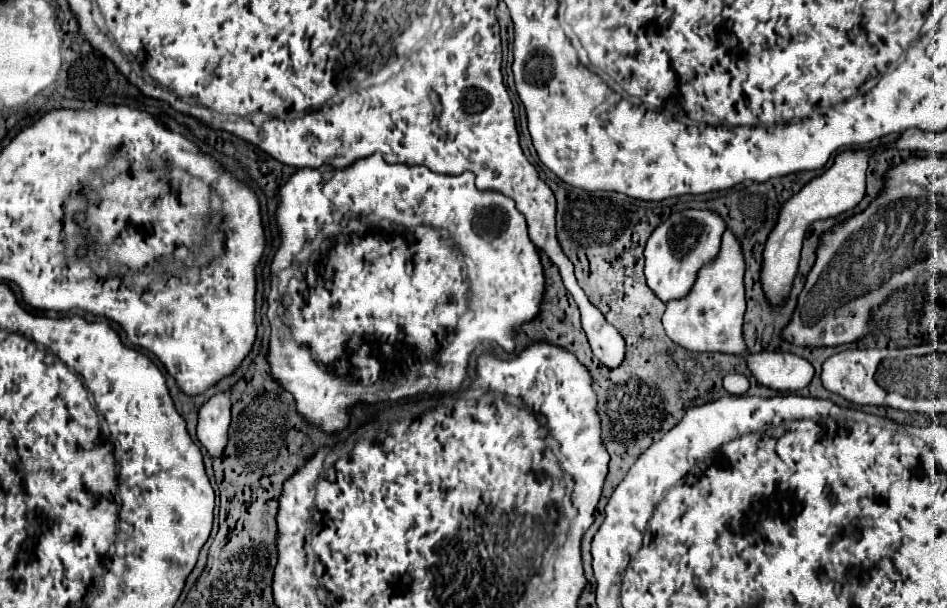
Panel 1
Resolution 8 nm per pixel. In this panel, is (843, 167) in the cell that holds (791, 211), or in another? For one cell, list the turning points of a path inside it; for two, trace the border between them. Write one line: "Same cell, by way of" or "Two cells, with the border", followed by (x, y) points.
Same cell, by way of (816, 191)

